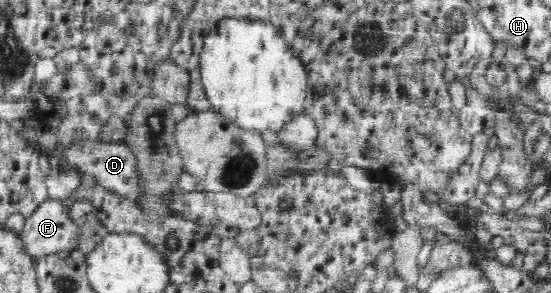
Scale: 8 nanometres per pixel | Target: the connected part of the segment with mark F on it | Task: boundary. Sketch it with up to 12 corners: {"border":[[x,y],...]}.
{"border":[[47,199],[17,236],[33,262],[76,248],[80,231]]}

